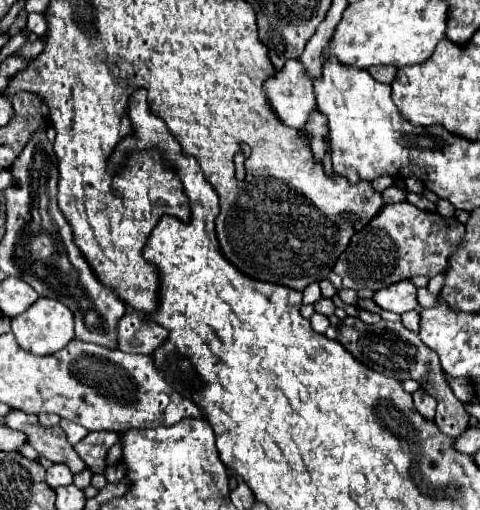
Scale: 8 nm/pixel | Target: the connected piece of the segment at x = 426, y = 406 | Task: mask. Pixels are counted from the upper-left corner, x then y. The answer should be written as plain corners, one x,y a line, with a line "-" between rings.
419,388
419,390
413,394
413,400
415,400
415,408
417,408
417,412
421,412
423,418
429,418
429,420
435,418
437,402
435,402
429,394
425,394
425,392

